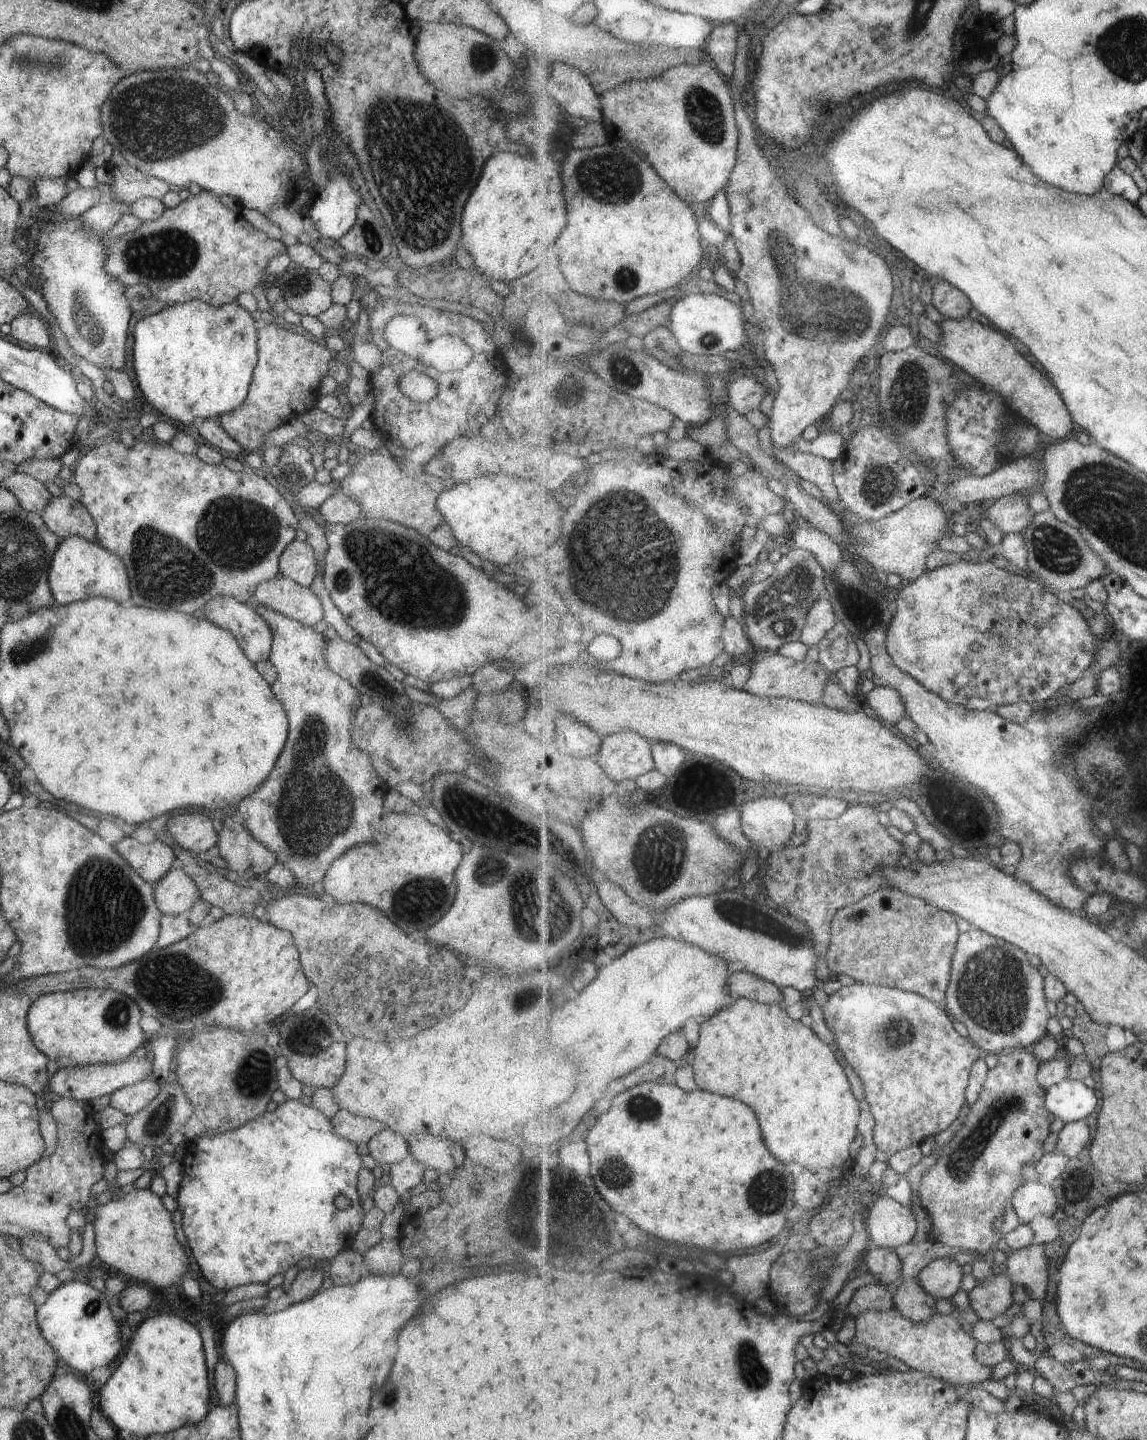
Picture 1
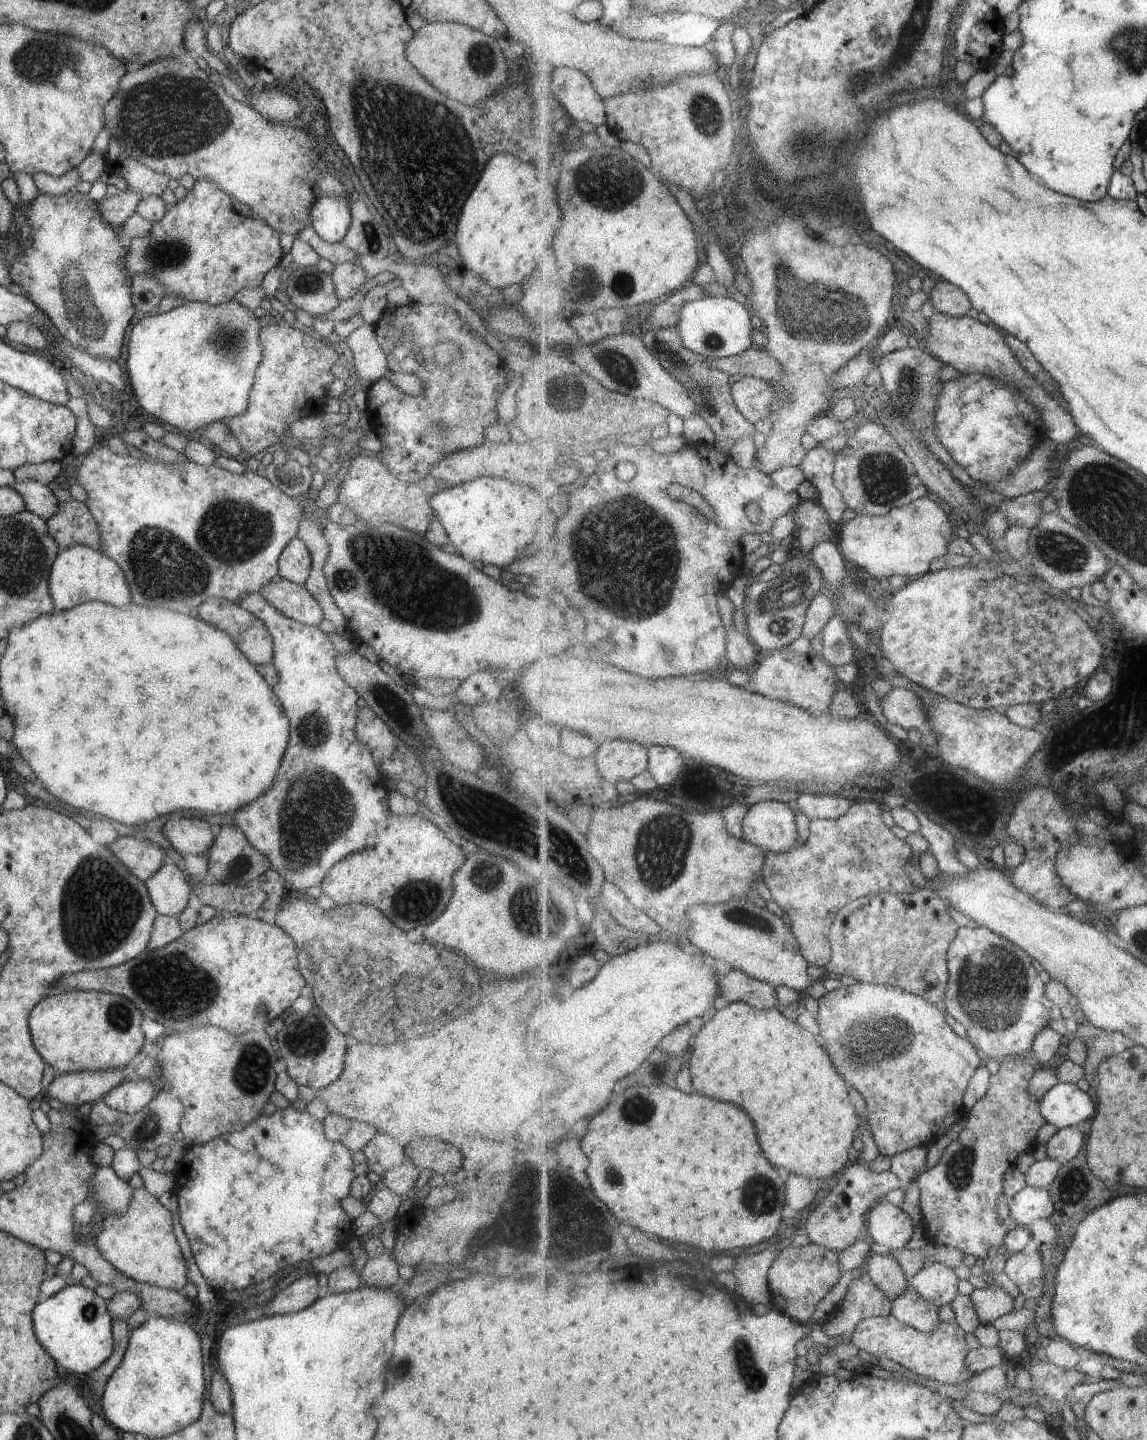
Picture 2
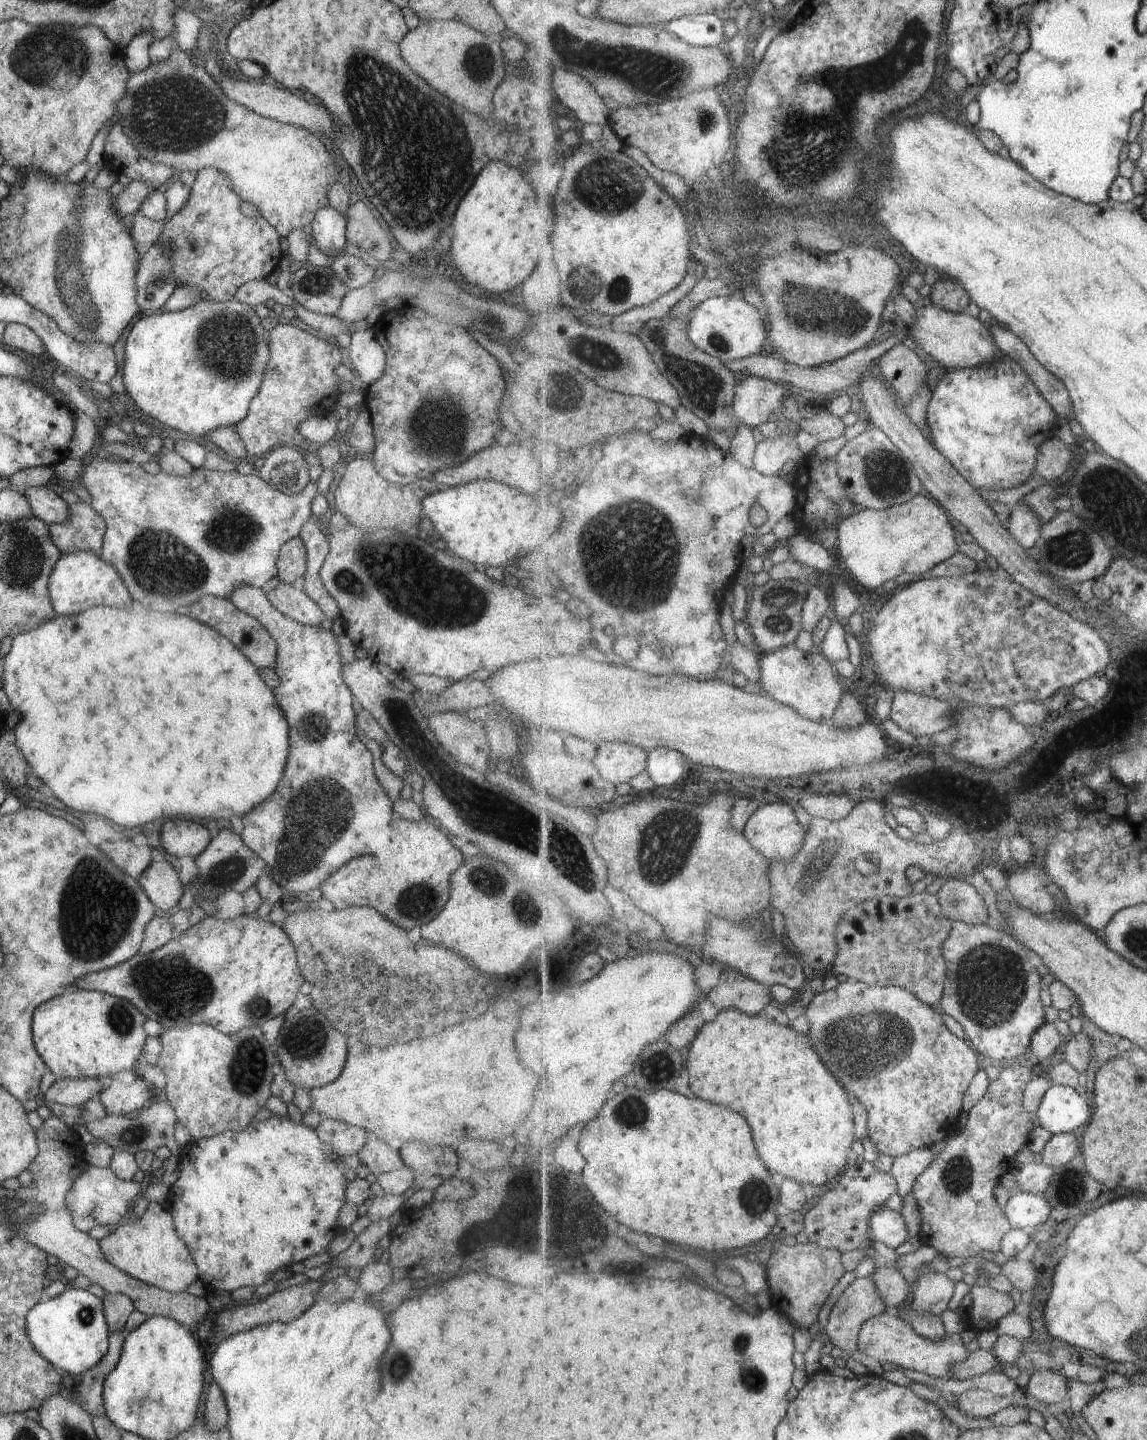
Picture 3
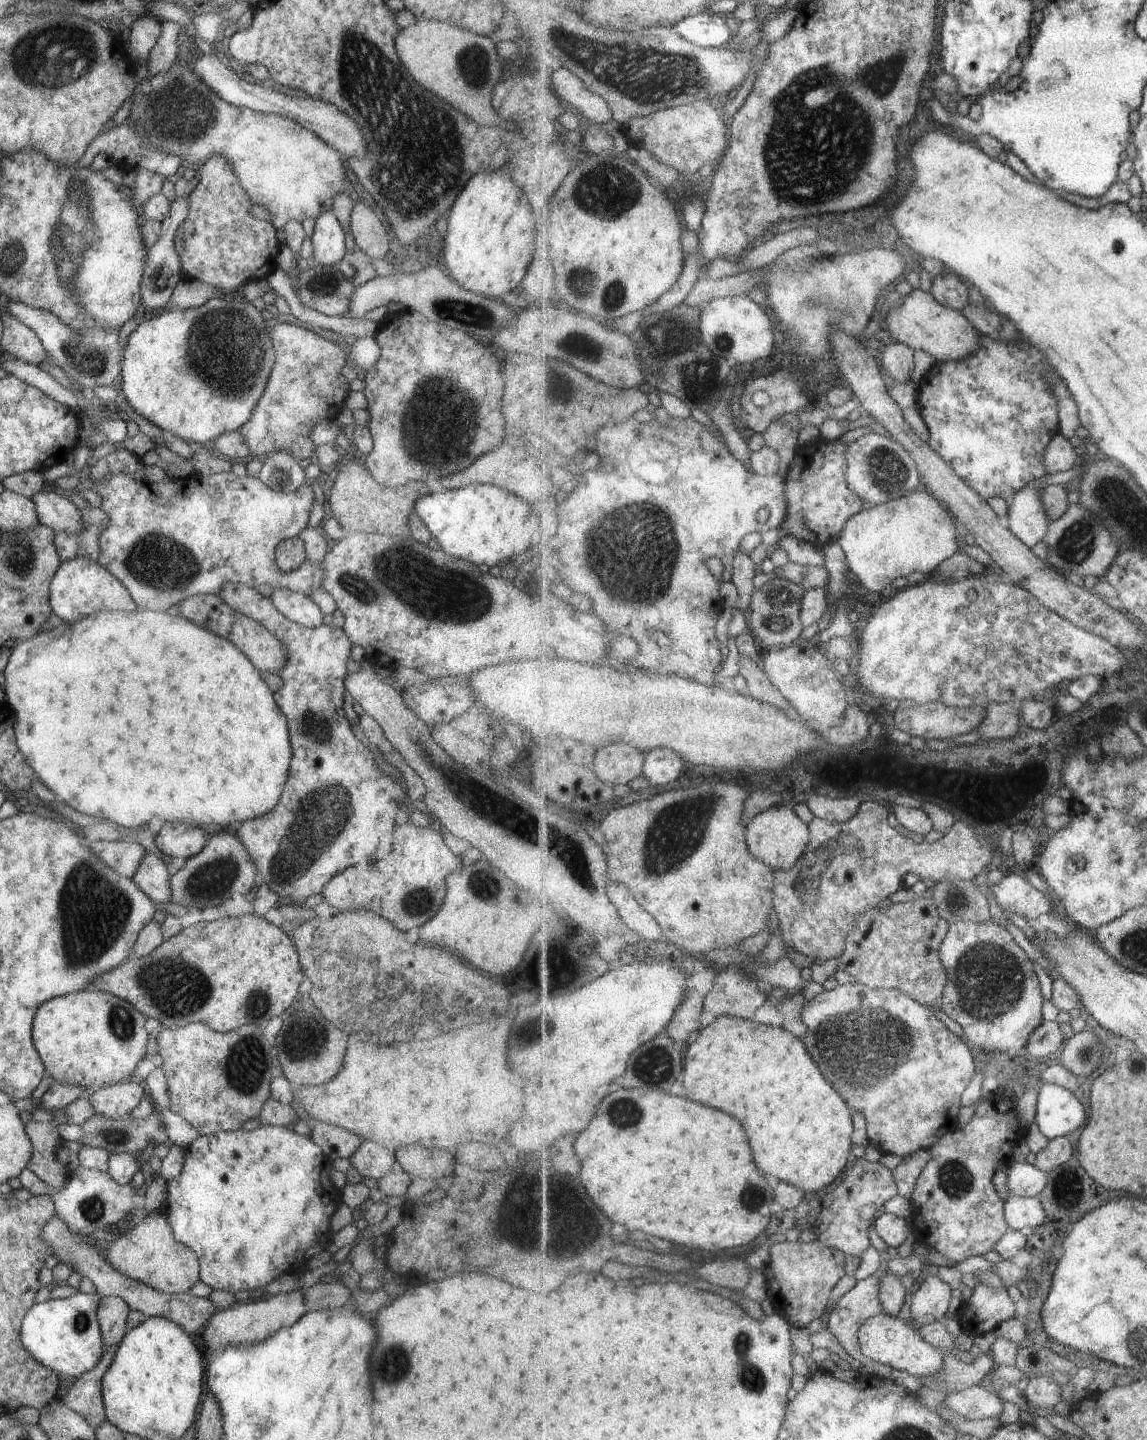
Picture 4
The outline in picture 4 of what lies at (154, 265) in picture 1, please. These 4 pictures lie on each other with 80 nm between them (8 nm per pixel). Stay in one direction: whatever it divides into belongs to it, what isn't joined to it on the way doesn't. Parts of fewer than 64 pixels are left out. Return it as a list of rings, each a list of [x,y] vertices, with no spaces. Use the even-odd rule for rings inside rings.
[[[211,156],[201,164],[198,173],[199,183],[188,195],[187,215],[176,229],[174,250],[179,258],[179,276],[183,281],[199,280],[203,284],[213,286],[213,290],[219,290],[221,294],[229,294],[247,281],[265,278],[278,267],[275,258],[279,254],[281,236],[269,222],[257,220],[249,214],[249,206],[252,203],[249,196],[245,196],[245,192],[241,190],[229,162],[225,164],[221,156]]]

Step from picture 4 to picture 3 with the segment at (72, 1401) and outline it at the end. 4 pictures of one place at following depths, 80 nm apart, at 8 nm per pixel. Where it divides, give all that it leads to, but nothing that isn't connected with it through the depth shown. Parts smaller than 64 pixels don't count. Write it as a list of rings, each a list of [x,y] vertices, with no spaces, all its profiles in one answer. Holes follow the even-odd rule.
[[[117,1330],[109,1336],[109,1346],[107,1352],[92,1368],[81,1374],[79,1378],[79,1386],[77,1386],[77,1398],[73,1402],[77,1402],[87,1414],[91,1417],[102,1416],[102,1386],[107,1378],[107,1374],[111,1372],[115,1362],[121,1356],[121,1348],[123,1340],[125,1340],[125,1331]]]

